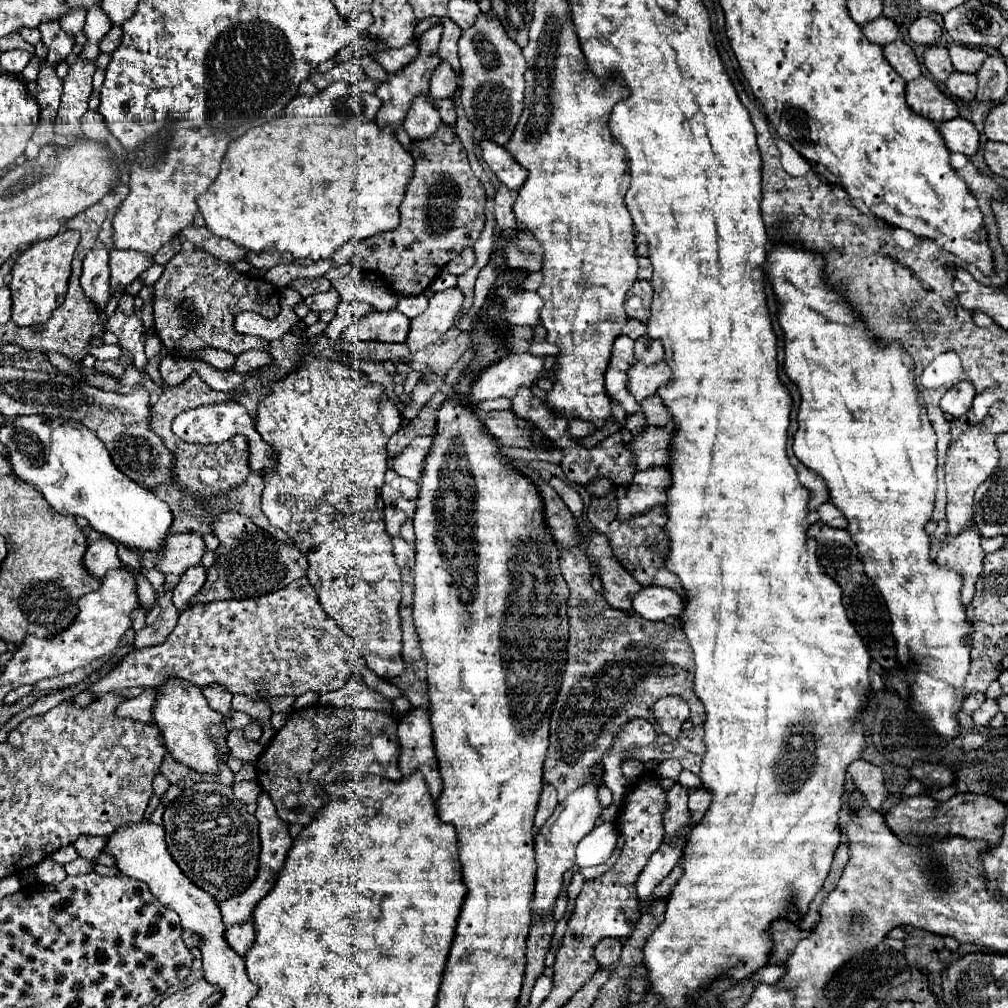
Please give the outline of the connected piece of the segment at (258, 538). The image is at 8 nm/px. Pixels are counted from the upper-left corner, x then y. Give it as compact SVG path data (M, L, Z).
M224 509L212 515L210 527L212 527L212 533L218 537L220 545L214 551L216 561L208 569L204 587L200 589L200 595L192 599L192 605L204 605L210 601L220 601L220 599L262 597L306 575L308 559L294 545L292 549L280 547L280 543L274 541L270 533L262 531L246 515L232 509Z

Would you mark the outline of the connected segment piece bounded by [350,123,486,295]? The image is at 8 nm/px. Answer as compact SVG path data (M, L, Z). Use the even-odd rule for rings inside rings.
M444 123L434 137L412 143L414 175L406 187L406 197L400 205L400 225L386 237L370 237L360 241L350 263L364 271L384 275L392 281L400 295L418 295L436 279L436 271L452 261L464 247L472 247L486 223L484 203L486 193L478 177L468 165L466 151L456 133Z

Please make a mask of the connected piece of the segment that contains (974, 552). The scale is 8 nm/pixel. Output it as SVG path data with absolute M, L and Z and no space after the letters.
M974 529L962 531L958 537L942 545L936 555L936 565L964 573L964 581L976 581L982 571L984 553L980 547L980 533Z

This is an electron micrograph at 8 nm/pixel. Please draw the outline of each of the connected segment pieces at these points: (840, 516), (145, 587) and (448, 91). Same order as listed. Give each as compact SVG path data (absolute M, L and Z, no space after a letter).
M824 503L816 511L818 511L818 519L822 523L832 525L832 527L840 527L840 529L846 529L848 527L848 523L844 519L844 513L838 507L832 507L832 503Z
M126 569L134 579L136 579L136 585L138 585L138 599L140 599L140 603L146 607L146 609L150 609L154 603L156 603L156 595L154 595L154 591L152 591L152 585L150 585L150 581L144 577L144 573L140 573L140 571L130 571L130 569Z
M440 63L436 67L436 71L432 73L432 79L430 79L430 97L432 99L446 99L446 97L452 97L456 89L456 81L454 81L454 71L448 63Z

